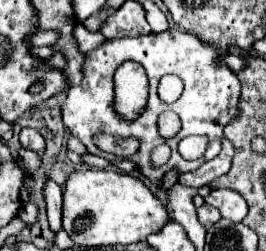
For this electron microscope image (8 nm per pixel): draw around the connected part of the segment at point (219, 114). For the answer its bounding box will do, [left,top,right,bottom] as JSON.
[61,29,241,187]

